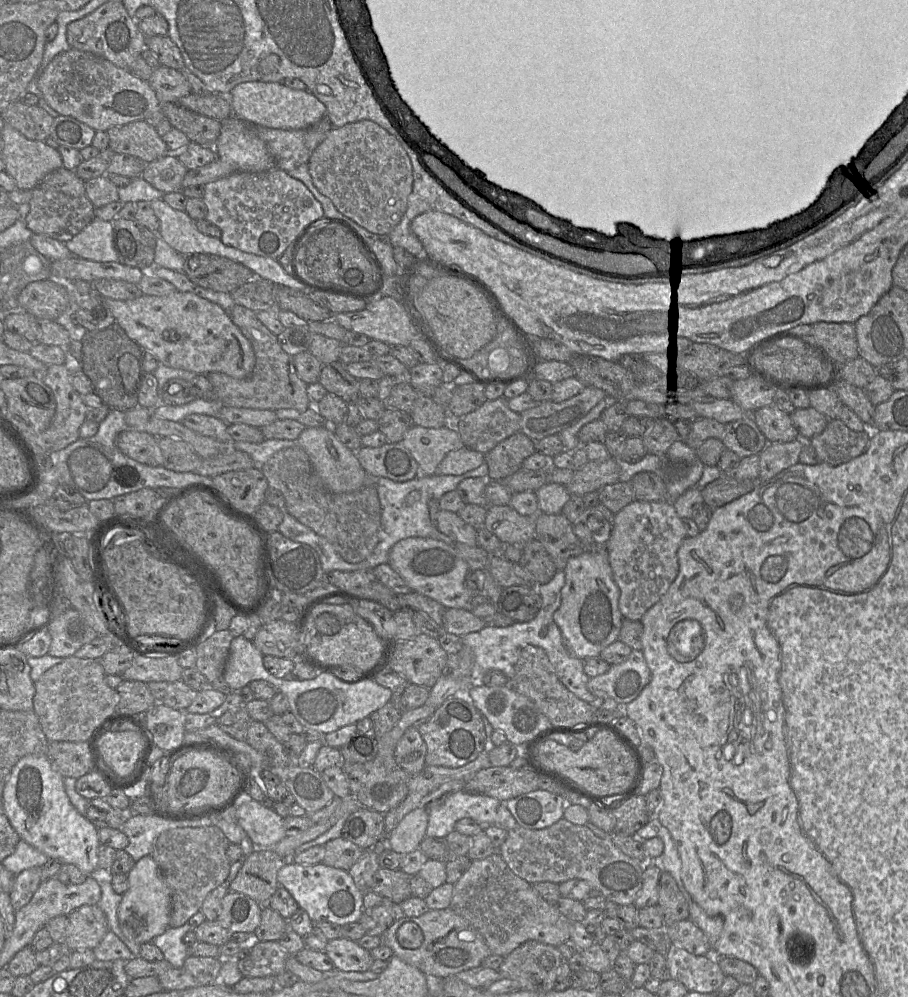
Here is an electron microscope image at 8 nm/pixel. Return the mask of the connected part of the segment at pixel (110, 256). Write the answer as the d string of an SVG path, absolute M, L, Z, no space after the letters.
M95 218L65 244L73 256L98 262L117 262L117 256L113 249L111 221Z

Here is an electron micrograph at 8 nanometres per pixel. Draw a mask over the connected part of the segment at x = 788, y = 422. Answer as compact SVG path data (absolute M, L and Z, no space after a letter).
M776 404L755 411L752 417L769 443L786 443L799 439L791 415Z

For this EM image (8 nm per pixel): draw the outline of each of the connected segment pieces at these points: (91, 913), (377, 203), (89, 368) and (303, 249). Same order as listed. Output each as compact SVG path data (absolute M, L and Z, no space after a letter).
M83 905L67 915L65 947L94 950L108 933L105 914L97 905Z
M370 120L333 128L313 151L308 169L315 187L346 217L374 234L389 235L403 218L413 189L411 160L399 141Z
M116 322L102 330L87 331L81 344L80 369L90 379L92 391L110 409L126 412L137 406L141 384L147 374L143 349Z
M340 221L330 222L311 235L297 250L294 258L297 271L312 282L362 293L376 292L383 283L383 273L359 235Z

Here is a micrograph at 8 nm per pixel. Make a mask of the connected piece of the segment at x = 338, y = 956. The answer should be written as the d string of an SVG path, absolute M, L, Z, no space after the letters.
M347 938L329 940L325 953L333 961L335 969L345 972L368 971L375 960L370 951Z

